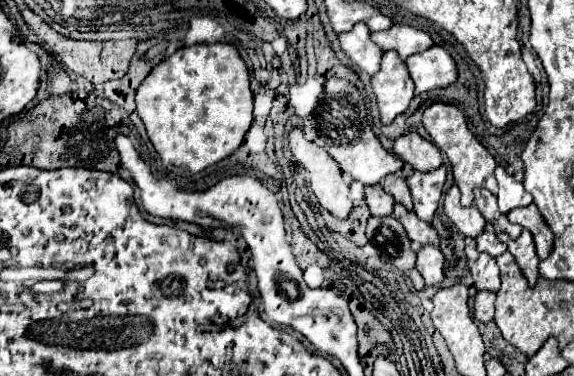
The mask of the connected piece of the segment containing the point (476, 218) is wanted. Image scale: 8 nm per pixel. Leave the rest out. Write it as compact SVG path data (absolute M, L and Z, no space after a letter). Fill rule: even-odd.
M453 186L447 196L445 196L445 214L453 220L453 224L465 234L465 236L471 236L471 238L477 238L483 228L485 228L485 218L481 216L481 212L475 208L475 206L469 206L469 208L463 208L461 202L461 192L457 186Z

